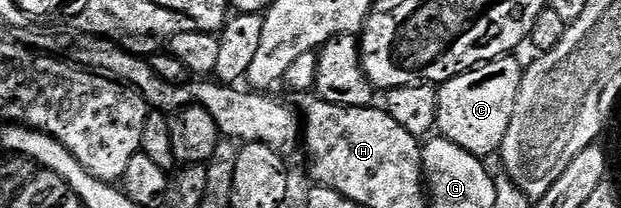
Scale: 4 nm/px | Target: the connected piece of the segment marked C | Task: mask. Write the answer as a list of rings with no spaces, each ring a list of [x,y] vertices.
[[[513,54],[503,55],[500,59],[493,59],[487,63],[481,63],[478,67],[473,67],[470,71],[465,71],[462,75],[448,80],[437,88],[438,93],[438,115],[437,130],[441,138],[451,139],[456,145],[460,145],[468,153],[479,157],[487,157],[501,148],[504,137],[510,128],[514,106],[518,100],[518,90],[522,84],[523,64],[518,64],[514,60]]]

